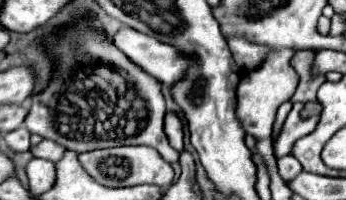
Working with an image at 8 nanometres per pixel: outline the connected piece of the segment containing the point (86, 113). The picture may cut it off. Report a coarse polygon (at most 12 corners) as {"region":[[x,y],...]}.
{"region":[[99,21],[47,37],[57,71],[25,127],[75,153],[179,161],[149,73]]}

